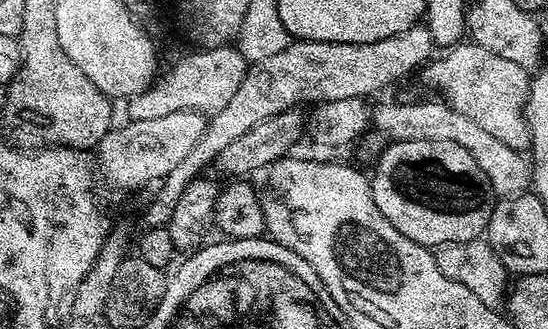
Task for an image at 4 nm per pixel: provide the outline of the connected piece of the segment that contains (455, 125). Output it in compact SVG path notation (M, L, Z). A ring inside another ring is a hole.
M435 99L436 101L406 101L401 104L398 101L384 101L380 106L373 108L370 113L370 125L373 130L385 133L392 141L445 141L446 143L458 143L458 147L466 147L470 151L474 163L482 167L486 179L492 185L493 194L497 198L516 197L519 193L527 193L530 189L530 165L525 154L514 147L506 147L502 139L494 139L484 128L478 127L474 119L462 115L456 109L451 109L447 101Z

